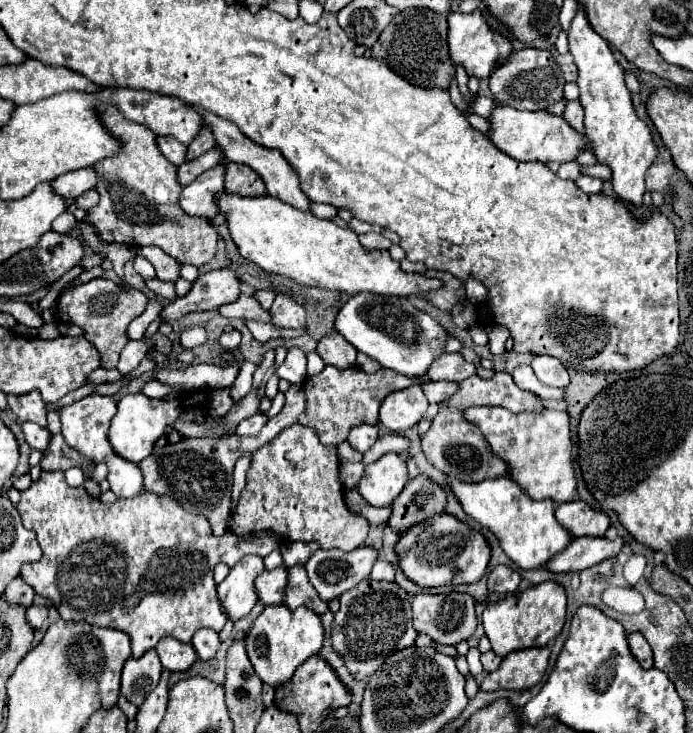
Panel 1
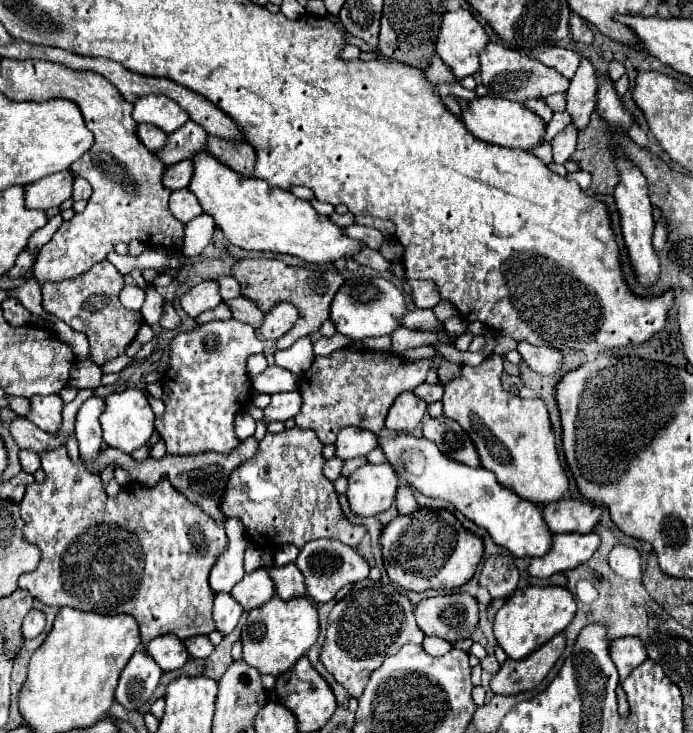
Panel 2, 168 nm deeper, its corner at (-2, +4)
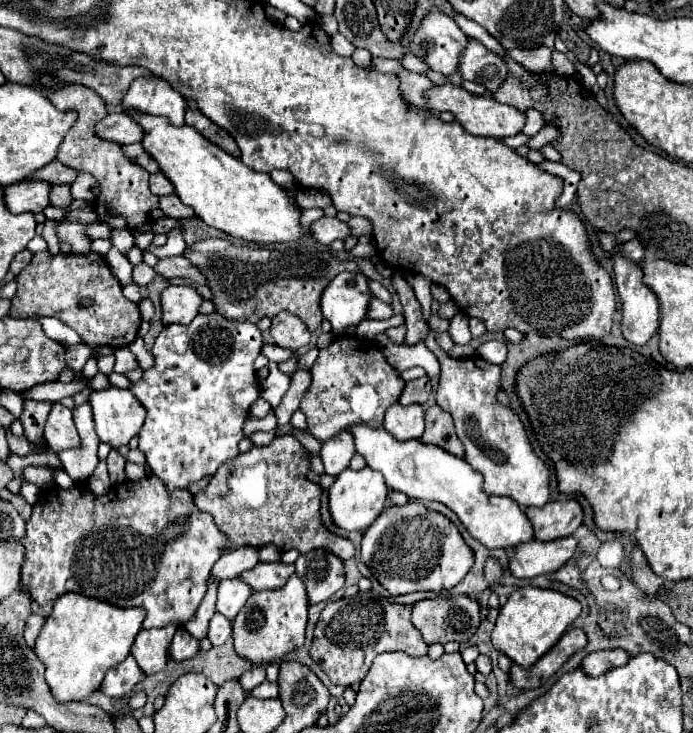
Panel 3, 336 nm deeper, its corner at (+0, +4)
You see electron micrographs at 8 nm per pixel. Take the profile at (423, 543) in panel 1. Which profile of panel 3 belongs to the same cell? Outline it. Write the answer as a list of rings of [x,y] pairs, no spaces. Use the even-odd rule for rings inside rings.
[[[409,501],[403,507],[387,507],[361,541],[361,561],[367,563],[377,581],[395,597],[415,591],[449,591],[473,567],[473,551],[459,529],[445,515]]]

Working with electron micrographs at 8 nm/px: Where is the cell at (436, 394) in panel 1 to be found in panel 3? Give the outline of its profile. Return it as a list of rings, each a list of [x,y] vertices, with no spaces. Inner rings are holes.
[[[421,377],[421,379],[409,381],[405,385],[399,403],[403,403],[403,405],[411,405],[411,403],[423,405],[429,399],[429,395],[431,395],[431,381],[427,377]]]

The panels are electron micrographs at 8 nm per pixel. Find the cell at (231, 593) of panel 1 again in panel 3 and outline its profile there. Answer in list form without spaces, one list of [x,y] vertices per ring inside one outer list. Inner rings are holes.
[[[215,613],[213,619],[209,621],[209,633],[207,633],[207,637],[217,647],[217,645],[225,643],[229,635],[231,635],[231,621],[225,619],[225,615],[217,615]]]

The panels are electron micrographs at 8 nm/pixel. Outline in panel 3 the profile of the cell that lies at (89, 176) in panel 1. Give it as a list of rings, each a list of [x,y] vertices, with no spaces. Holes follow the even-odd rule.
[[[21,181],[13,187],[5,187],[5,205],[11,213],[39,213],[45,207],[49,207],[49,191],[51,183],[45,181]]]

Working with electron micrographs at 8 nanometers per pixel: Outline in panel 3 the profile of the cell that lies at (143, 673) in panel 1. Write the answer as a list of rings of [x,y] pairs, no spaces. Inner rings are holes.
[[[129,655],[123,663],[119,663],[115,669],[111,669],[105,675],[105,681],[101,685],[101,691],[109,697],[125,697],[131,693],[131,689],[141,683],[147,675],[141,671],[137,661]]]

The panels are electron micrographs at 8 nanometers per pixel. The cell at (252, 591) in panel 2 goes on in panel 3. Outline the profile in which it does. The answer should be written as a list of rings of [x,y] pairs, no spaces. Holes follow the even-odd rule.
[[[241,577],[233,579],[223,579],[219,583],[219,599],[217,599],[217,611],[223,613],[227,619],[237,617],[241,607],[245,607],[245,601],[253,589],[247,587],[247,583]]]

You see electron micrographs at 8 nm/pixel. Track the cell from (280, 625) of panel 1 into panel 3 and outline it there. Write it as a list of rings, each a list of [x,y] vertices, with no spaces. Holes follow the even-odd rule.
[[[293,575],[285,587],[275,591],[255,591],[239,615],[233,619],[233,641],[239,657],[253,665],[271,663],[305,643],[309,597],[303,581]]]

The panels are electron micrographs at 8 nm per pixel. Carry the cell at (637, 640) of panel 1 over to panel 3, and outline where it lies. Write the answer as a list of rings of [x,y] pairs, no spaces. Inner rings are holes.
[[[601,649],[601,651],[589,653],[583,659],[581,667],[587,675],[597,677],[597,675],[601,675],[601,673],[605,673],[605,671],[617,667],[617,665],[625,665],[629,659],[631,659],[631,655],[621,651],[621,649]]]

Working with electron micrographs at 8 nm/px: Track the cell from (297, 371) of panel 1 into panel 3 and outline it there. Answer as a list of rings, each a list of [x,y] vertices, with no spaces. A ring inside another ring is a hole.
[[[263,345],[261,353],[263,353],[269,361],[273,361],[273,363],[283,363],[283,361],[287,361],[287,359],[291,359],[291,357],[299,359],[297,351],[285,351],[283,347],[277,347],[277,345]]]

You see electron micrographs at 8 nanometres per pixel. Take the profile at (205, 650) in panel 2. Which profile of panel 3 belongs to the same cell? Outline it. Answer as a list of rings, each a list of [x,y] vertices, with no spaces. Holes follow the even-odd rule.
[[[183,627],[177,629],[177,633],[175,633],[173,641],[171,641],[171,649],[169,649],[171,659],[185,661],[185,659],[191,659],[197,653],[199,653],[199,639],[189,635]]]

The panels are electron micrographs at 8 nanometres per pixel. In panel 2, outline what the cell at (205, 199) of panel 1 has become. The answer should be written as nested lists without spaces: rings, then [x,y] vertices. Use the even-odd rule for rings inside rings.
[[[181,189],[171,193],[169,197],[169,211],[173,213],[173,217],[177,217],[181,223],[189,223],[191,219],[195,219],[197,215],[203,213],[199,201],[195,199],[195,195],[191,195],[191,191]]]

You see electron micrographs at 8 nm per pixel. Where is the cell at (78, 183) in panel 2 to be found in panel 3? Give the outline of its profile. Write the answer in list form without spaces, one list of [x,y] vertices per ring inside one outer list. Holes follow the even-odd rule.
[[[53,161],[49,165],[45,165],[43,169],[37,171],[37,175],[31,175],[29,179],[41,179],[53,185],[73,185],[77,179],[77,171],[73,171],[71,167],[65,167],[59,161]]]

